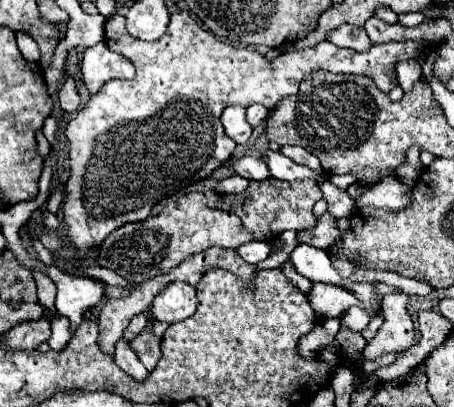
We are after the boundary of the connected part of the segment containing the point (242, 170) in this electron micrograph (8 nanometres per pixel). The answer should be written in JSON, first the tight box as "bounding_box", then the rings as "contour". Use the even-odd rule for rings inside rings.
{"bounding_box":[232,156,270,180],"contour":[[[242,156],[242,158],[232,162],[232,168],[238,176],[242,176],[246,180],[266,180],[266,178],[270,178],[268,166],[264,164],[262,158],[256,158],[256,156]]]}

